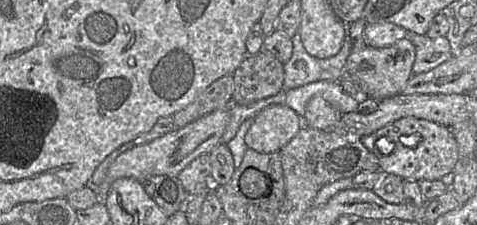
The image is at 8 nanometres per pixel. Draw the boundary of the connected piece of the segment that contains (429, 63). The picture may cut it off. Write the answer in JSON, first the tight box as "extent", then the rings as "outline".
{"extent":[406,32,452,74],"outline":[[[408,32],[406,37],[415,47],[413,74],[428,72],[452,57],[446,36],[430,38],[426,34]]]}

